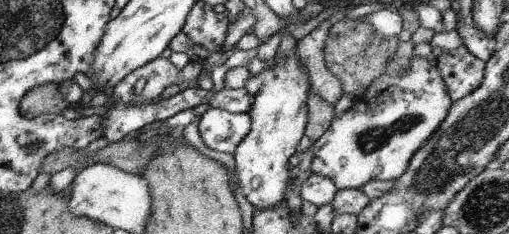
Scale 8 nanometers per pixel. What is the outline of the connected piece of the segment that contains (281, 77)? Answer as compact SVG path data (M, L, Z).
M295 54L288 58L274 57L274 68L265 69L261 74L254 76L246 82L246 90L252 94L253 104L249 113L251 117L250 133L238 144L233 153L236 159L237 184L244 193L248 202L259 210L276 209L286 201L286 192L293 186L293 178L289 160L299 148L300 142L305 137L307 126L307 98L309 97L309 77L305 69L295 60Z

